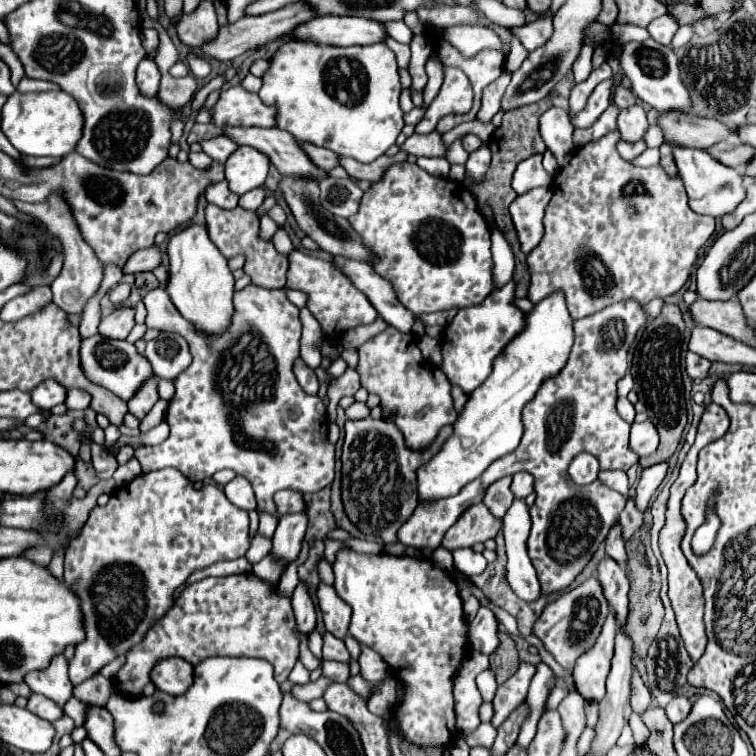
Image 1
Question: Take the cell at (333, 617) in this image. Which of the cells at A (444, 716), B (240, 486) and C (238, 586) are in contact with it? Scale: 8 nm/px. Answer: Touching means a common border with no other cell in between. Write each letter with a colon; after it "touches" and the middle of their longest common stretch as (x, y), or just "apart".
A: touches (347, 604)
B: apart
C: apart

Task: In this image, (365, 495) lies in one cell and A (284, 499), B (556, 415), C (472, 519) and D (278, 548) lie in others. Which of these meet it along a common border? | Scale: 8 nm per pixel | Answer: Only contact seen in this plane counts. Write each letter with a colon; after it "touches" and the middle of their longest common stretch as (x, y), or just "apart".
A: apart
B: touches (406, 521)
C: apart
D: apart

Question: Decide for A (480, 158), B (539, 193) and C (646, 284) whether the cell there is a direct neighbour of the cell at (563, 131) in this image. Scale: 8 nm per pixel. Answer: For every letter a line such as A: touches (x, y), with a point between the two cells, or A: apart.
A: apart
B: apart
C: touches (571, 159)

